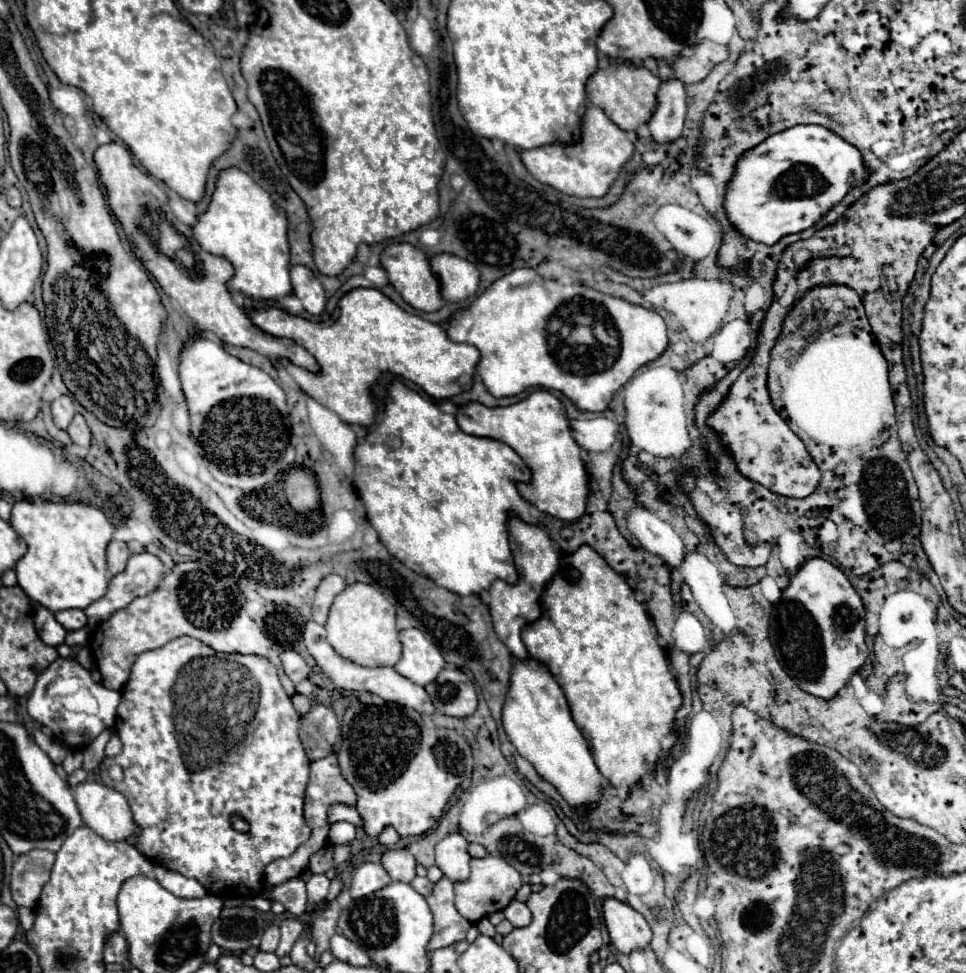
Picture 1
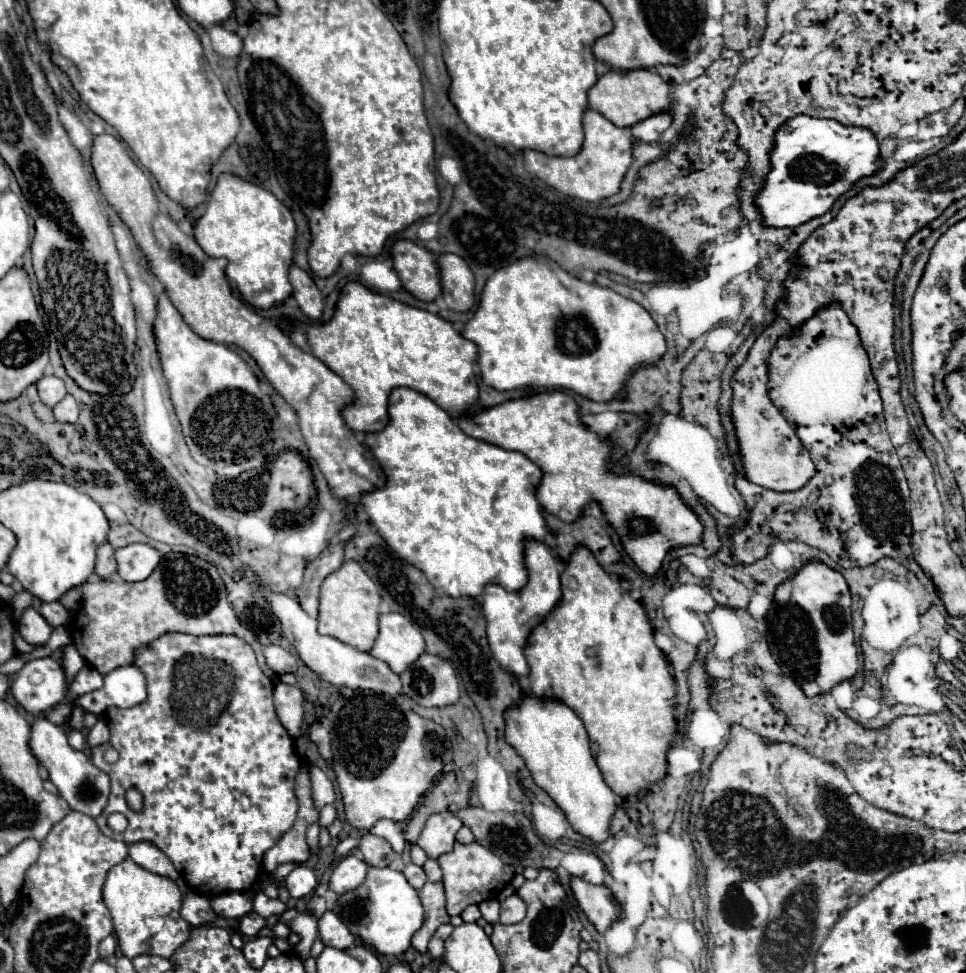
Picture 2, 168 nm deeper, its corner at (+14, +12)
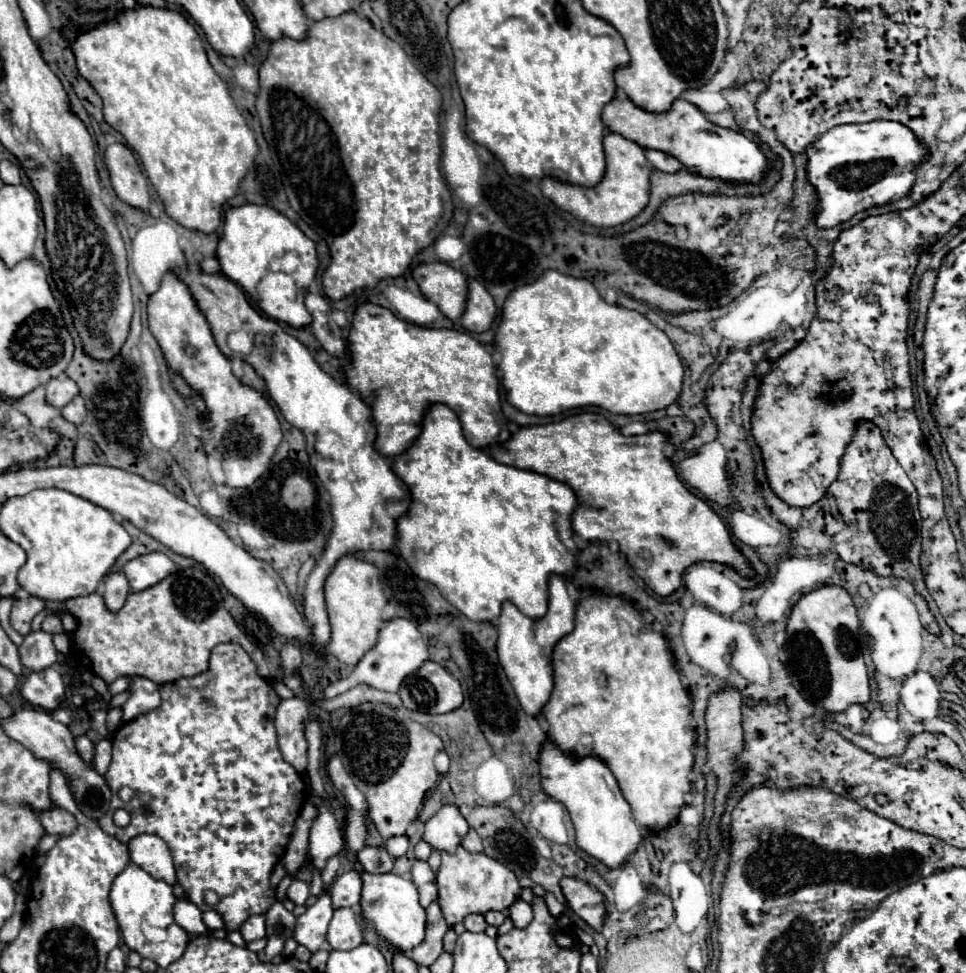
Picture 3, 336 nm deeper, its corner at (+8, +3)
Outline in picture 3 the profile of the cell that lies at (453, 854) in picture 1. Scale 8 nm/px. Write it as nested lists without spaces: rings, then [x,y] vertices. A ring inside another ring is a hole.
[[[443,805],[435,817],[431,817],[425,825],[423,839],[435,851],[455,853],[461,839],[467,835],[469,825],[459,813],[457,805]]]

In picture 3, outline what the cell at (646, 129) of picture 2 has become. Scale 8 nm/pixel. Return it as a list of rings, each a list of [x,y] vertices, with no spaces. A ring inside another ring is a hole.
[[[645,149],[645,157],[653,163],[653,167],[657,167],[659,171],[667,171],[667,173],[673,173],[677,169],[681,169],[681,161],[675,159],[673,155],[669,153],[663,153],[663,151],[657,151],[657,149]]]

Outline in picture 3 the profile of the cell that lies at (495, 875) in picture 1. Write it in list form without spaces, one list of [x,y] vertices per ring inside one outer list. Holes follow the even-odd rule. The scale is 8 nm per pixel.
[[[461,845],[453,855],[441,853],[441,869],[437,873],[437,885],[443,917],[449,925],[463,921],[469,913],[483,915],[487,911],[503,911],[511,903],[515,903],[521,893],[521,885],[511,869],[487,857],[485,853],[469,853]]]

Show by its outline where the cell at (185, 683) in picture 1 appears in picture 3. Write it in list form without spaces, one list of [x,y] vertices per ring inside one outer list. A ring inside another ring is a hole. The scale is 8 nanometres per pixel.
[[[221,643],[221,645],[215,645],[213,651],[211,651],[211,657],[209,657],[209,671],[205,671],[201,675],[195,675],[195,677],[189,677],[189,679],[187,677],[181,677],[177,681],[163,683],[163,685],[159,685],[159,691],[161,691],[161,705],[157,709],[153,709],[151,713],[139,715],[135,721],[129,721],[125,725],[121,725],[113,733],[113,761],[111,761],[109,769],[107,769],[107,773],[105,773],[105,781],[111,787],[113,797],[111,797],[109,811],[105,813],[105,817],[99,819],[99,825],[101,825],[101,829],[107,835],[119,839],[121,843],[129,843],[133,837],[143,835],[143,833],[159,835],[169,845],[169,851],[173,855],[173,863],[175,863],[175,869],[177,869],[177,881],[185,889],[187,899],[191,903],[195,903],[201,911],[207,911],[207,909],[219,911],[223,915],[223,919],[225,919],[225,929],[227,931],[239,931],[241,923],[247,917],[251,917],[253,913],[265,913],[269,909],[269,905],[275,901],[273,891],[269,887],[269,877],[271,877],[273,867],[283,857],[283,849],[287,847],[287,843],[291,839],[291,831],[295,827],[295,819],[297,819],[297,815],[299,815],[299,811],[303,807],[303,801],[305,801],[305,783],[303,783],[303,777],[283,759],[283,755],[281,755],[281,751],[277,747],[275,709],[277,709],[277,705],[279,705],[281,699],[275,693],[275,689],[257,673],[257,667],[255,667],[253,659],[237,643]],[[121,787],[129,787],[129,789],[135,791],[135,795],[129,801],[125,801],[125,803],[117,795]],[[145,807],[149,807],[149,815],[143,815],[143,809]],[[117,809],[125,809],[131,815],[131,823],[127,827],[117,827],[113,823],[113,813]],[[207,891],[215,891],[217,893],[219,901],[215,905],[207,905],[205,903],[205,893]]]

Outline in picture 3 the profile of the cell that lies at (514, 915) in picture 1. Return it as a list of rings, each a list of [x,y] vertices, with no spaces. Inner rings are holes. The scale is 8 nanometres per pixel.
[[[517,899],[511,907],[509,907],[509,917],[513,921],[513,925],[517,929],[525,929],[531,921],[533,921],[533,911],[531,911],[531,905]]]

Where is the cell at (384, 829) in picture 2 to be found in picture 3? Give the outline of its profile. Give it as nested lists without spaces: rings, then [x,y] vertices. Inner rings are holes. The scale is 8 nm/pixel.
[[[389,837],[387,841],[385,841],[385,849],[387,849],[387,853],[391,853],[391,857],[403,857],[405,853],[407,853],[407,849],[409,849],[409,841],[407,841],[407,837]]]

